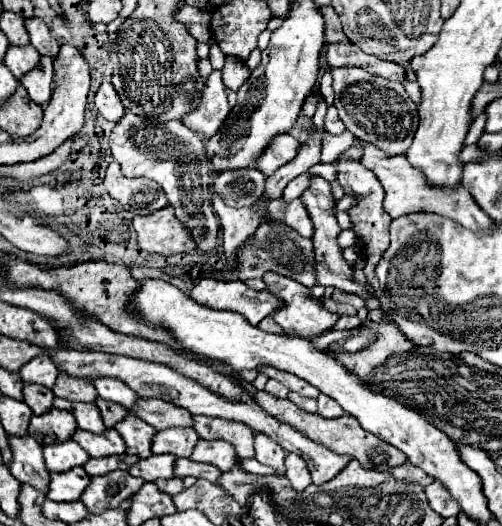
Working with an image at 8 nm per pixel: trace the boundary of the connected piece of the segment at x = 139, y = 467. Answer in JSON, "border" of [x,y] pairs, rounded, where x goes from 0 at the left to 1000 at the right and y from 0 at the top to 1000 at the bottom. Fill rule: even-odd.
{"border":[[[303,863],[291,875],[275,875],[251,897],[263,901],[263,905],[283,909],[291,916],[307,916],[315,909],[343,909],[347,875],[351,875],[351,867],[343,867],[343,863],[323,863],[323,867],[307,867]]]}

